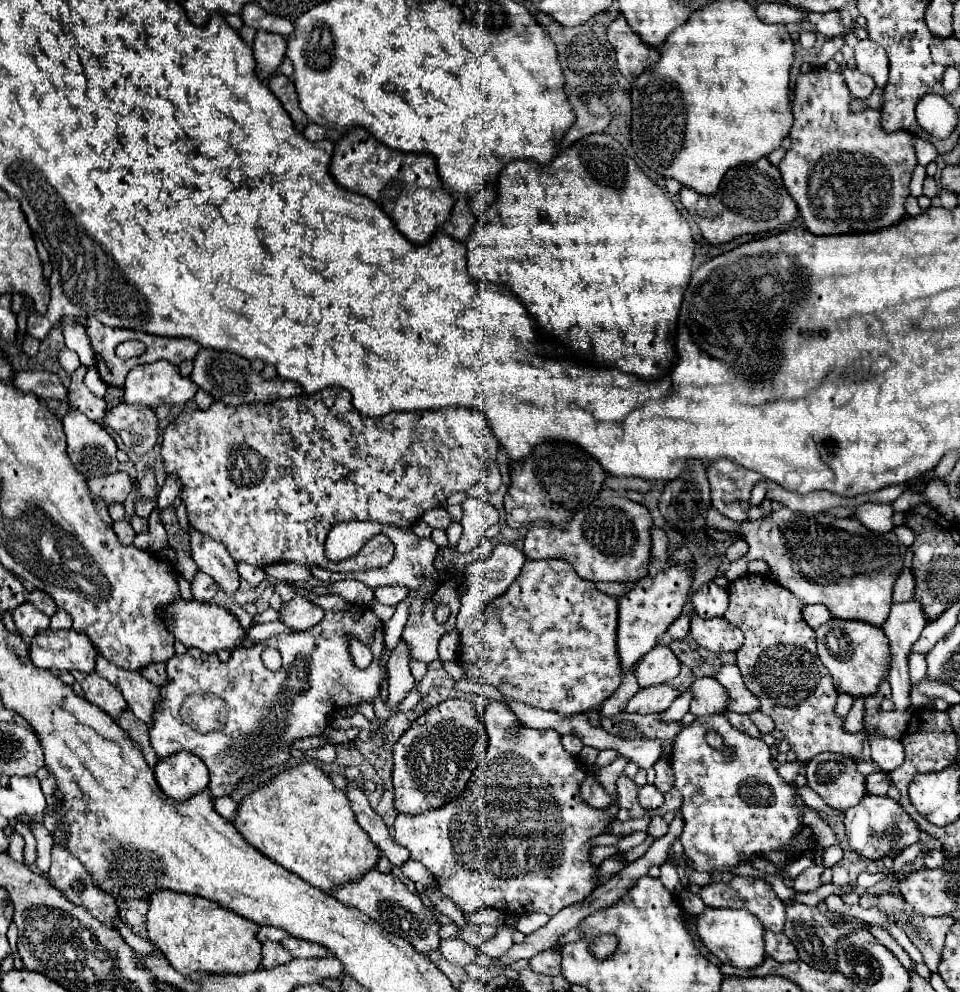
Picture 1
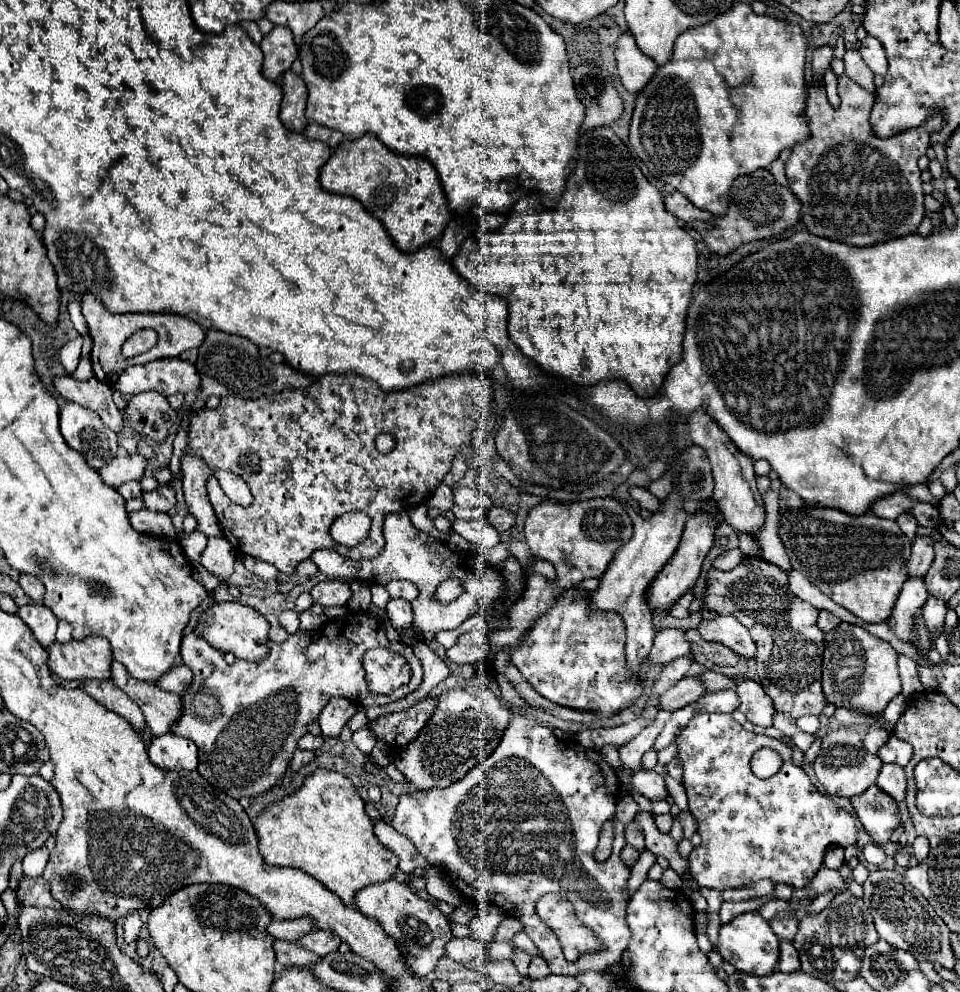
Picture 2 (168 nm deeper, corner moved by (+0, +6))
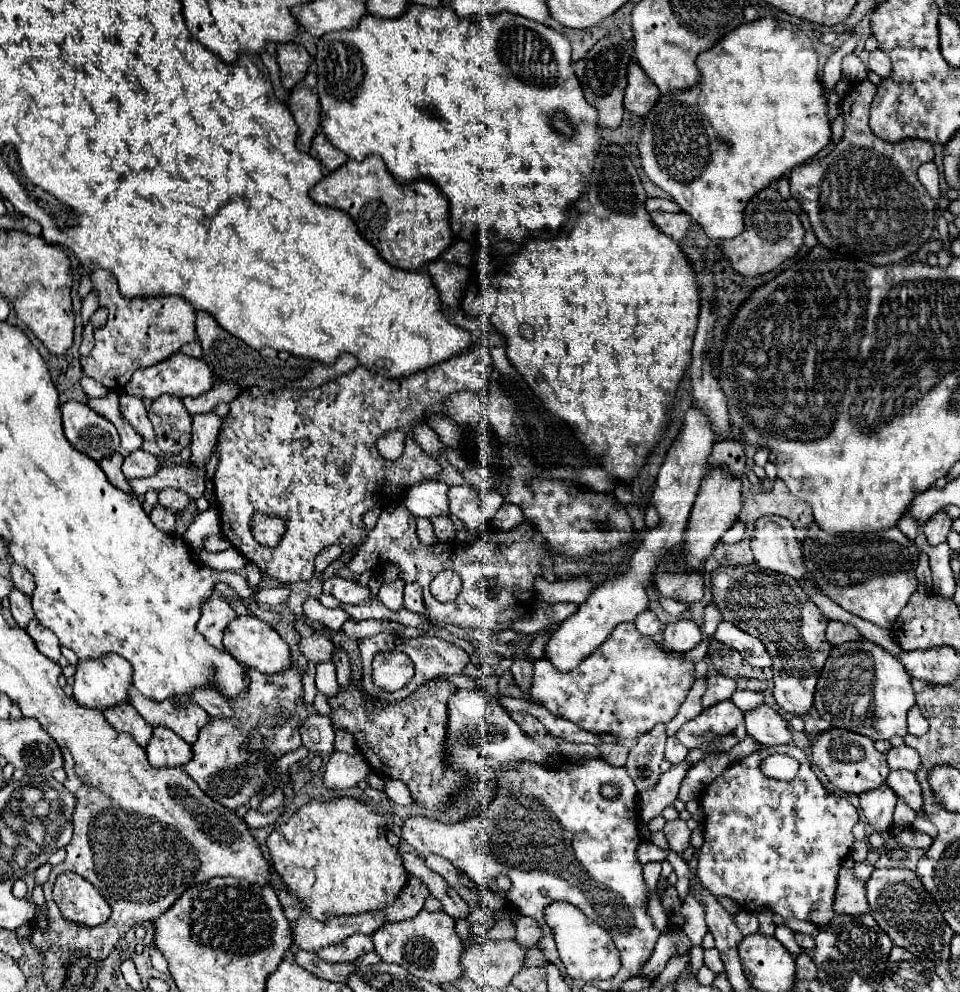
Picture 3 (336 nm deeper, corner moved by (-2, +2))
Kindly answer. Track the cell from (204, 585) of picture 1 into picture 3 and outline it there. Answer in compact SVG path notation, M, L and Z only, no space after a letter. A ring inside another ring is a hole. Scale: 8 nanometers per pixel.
M215 534L215 536L207 536L203 540L203 548L207 552L223 552L223 550L231 548L231 544L227 542L227 538L223 538L223 534Z

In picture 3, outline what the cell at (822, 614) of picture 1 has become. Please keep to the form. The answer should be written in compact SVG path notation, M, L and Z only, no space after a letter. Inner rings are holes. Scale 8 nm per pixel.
M829 622L827 626L827 640L833 644L833 646L839 646L839 644L845 644L845 642L855 642L855 640L861 640L861 632L851 626L851 624L843 624L843 622Z

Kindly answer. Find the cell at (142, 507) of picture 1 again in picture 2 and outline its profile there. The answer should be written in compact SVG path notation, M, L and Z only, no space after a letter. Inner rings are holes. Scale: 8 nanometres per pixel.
M159 486L151 492L143 494L143 504L147 510L157 510L157 512L169 512L175 504L175 492L171 486Z

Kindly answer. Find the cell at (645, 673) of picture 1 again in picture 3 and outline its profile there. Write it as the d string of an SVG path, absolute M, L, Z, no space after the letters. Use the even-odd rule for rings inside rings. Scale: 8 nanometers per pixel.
M679 618L677 622L665 628L663 638L665 638L663 648L675 650L675 652L689 652L701 642L701 628L689 618Z

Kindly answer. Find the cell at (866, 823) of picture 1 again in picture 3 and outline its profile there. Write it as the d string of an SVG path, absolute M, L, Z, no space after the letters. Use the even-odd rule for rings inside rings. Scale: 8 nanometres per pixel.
M885 784L875 790L859 794L859 804L863 808L863 814L877 832L885 832L891 826L895 802L897 802L895 792Z

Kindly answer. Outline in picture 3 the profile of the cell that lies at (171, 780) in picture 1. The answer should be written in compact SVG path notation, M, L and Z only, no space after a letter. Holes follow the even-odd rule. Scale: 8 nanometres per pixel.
M163 726L153 728L153 736L145 750L151 766L183 766L193 758L191 746Z

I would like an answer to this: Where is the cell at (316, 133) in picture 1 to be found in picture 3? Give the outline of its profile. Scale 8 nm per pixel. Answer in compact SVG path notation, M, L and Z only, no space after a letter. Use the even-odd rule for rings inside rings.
M319 132L319 134L313 138L311 154L325 166L327 172L337 170L339 166L343 166L343 164L349 160L349 156L343 154L339 148L335 148L335 146L327 140L327 136L325 136L323 132Z

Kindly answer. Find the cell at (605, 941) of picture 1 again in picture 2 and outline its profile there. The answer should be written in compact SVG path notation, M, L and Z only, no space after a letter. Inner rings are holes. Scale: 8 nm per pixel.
M513 714L513 722L509 722L509 726L505 728L505 734L503 734L499 746L493 750L493 754L491 754L489 758L485 758L485 762L477 764L473 770L469 770L469 774L467 774L465 778L461 778L459 782L451 784L449 788L443 788L443 790L441 790L441 788L433 788L433 790L427 790L427 792L403 794L403 796L399 798L397 808L395 808L395 816L393 816L393 820L391 820L391 826L393 826L399 834L407 836L407 838L415 844L417 852L423 854L429 864L443 868L443 870L447 872L447 876L453 880L453 884L455 884L455 888L457 888L459 892L463 892L467 886L471 886L471 888L475 888L477 892L487 894L489 898L493 898L491 902L493 902L495 906L499 906L507 916L513 916L513 918L517 918L517 920L521 920L523 926L525 926L527 936L529 936L529 938L535 942L535 946L541 950L541 956L547 960L547 964L549 964L549 968L551 968L553 974L575 976L575 974L581 972L581 970L605 970L607 966L619 962L623 950L625 950L627 944L629 944L629 934L631 934L631 932L629 932L629 926L627 926L627 920L625 920L625 906L627 906L629 896L627 896L625 888L627 888L627 878L629 878L629 872L631 872L631 870L629 870L629 868L621 862L621 858L619 858L619 854L621 854L621 850L623 850L623 846L625 846L625 826L623 826L621 822L615 820L615 840L613 840L613 852L611 852L611 856L609 856L605 862L597 862L595 856L593 856L593 852L595 852L595 848L597 848L597 842L599 842L599 832L601 832L603 822L615 818L615 804L617 804L619 792L621 792L619 778L617 778L615 770L601 758L599 751L585 748L585 746L582 746L579 742L569 741L566 743L566 741L557 740L557 738L553 736L551 728L541 726L541 724L529 720L529 718L521 716L521 714ZM545 894L565 894L565 898L571 898L573 910L575 910L575 914L577 914L577 920L579 920L585 928L593 928L593 930L595 930L597 938L601 938L601 942L605 944L605 950L601 950L601 954L583 954L583 956L581 956L577 962L573 962L573 964L565 962L565 956L561 954L561 946L559 946L559 942L557 942L557 934L553 934L553 930L549 930L549 926L545 926L545 924L537 918L537 912L535 912L537 900L543 898Z

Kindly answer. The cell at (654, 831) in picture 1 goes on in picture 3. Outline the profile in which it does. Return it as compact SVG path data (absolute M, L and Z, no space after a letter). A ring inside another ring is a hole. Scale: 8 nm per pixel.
M673 820L673 822L667 822L665 828L663 828L663 834L669 842L669 848L677 854L683 854L691 842L691 830L687 828L687 822L685 820Z

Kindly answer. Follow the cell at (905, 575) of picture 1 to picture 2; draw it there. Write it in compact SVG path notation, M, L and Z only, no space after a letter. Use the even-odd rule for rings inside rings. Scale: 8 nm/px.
M915 538L913 540L913 552L911 558L907 562L907 570L909 570L909 578L911 576L925 576L925 570L929 570L931 562L933 562L933 542L931 538Z

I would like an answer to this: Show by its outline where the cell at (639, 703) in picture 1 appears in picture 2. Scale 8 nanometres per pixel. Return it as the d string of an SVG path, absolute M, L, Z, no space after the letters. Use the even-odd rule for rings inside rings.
M681 678L677 684L667 688L665 694L659 696L659 710L673 712L689 702L695 702L701 694L705 694L705 690L697 678Z

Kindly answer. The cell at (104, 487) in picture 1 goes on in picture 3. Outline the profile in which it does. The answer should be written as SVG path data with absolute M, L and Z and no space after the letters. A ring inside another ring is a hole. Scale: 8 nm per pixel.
M145 450L131 452L123 462L125 478L145 478L145 476L155 474L159 468L161 468L161 462Z

